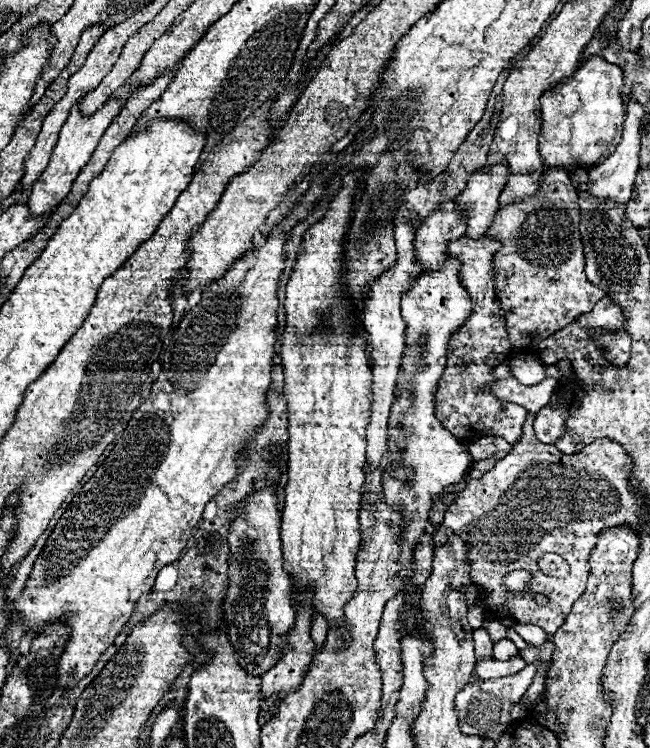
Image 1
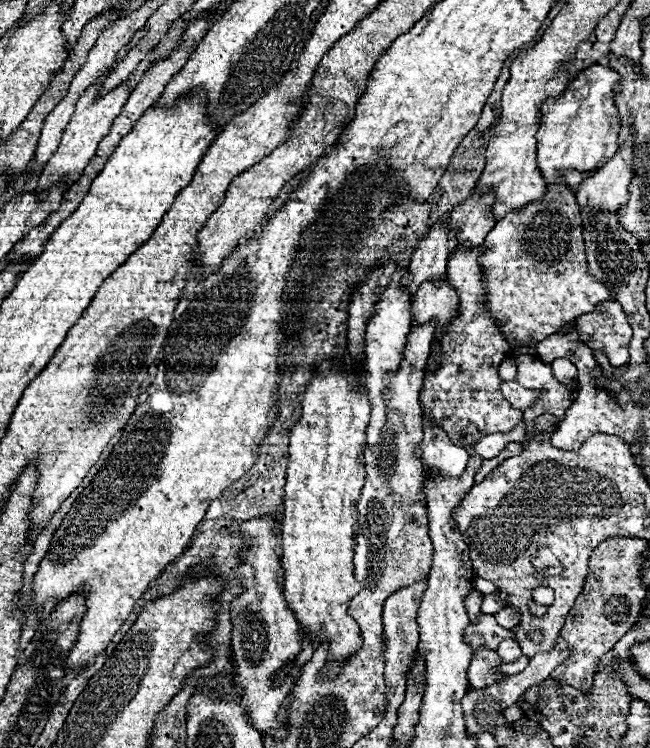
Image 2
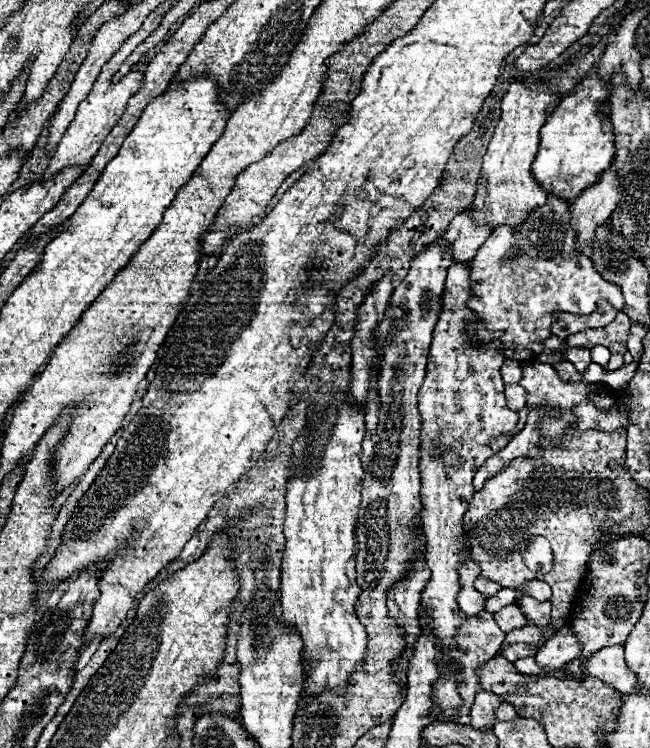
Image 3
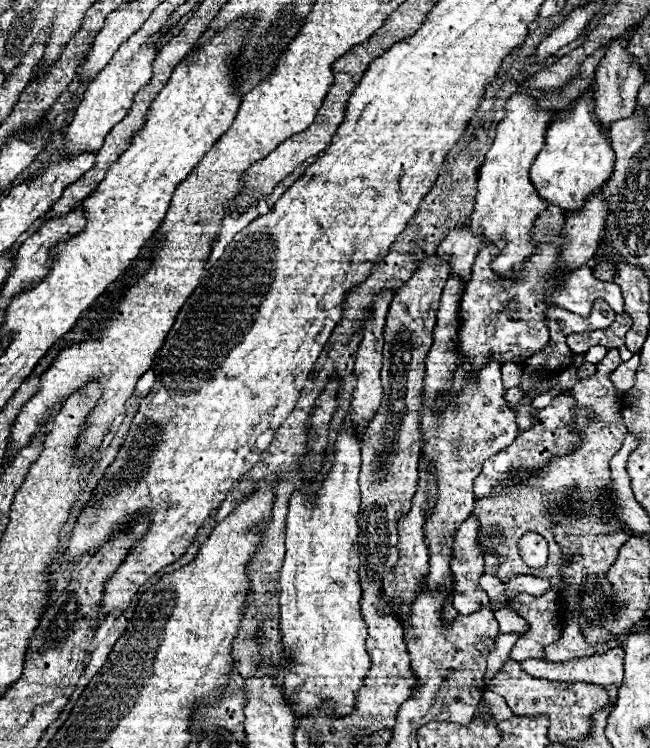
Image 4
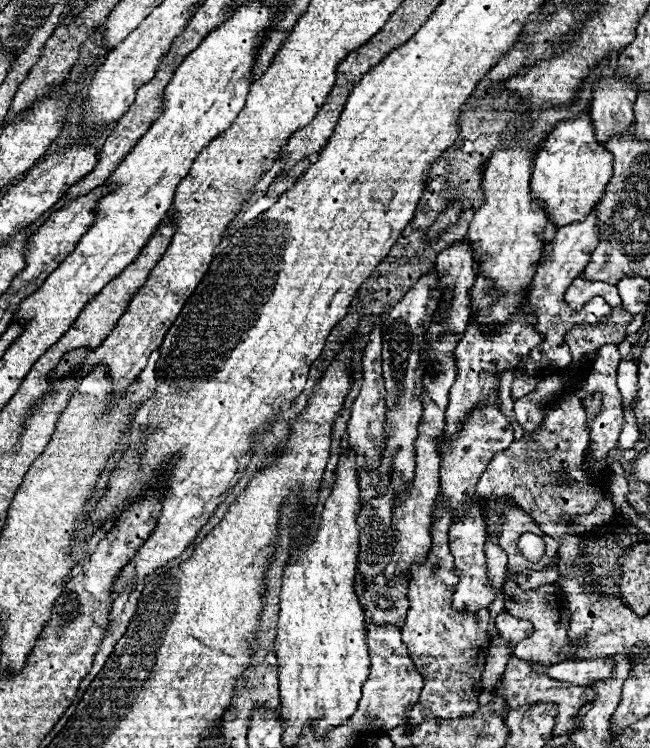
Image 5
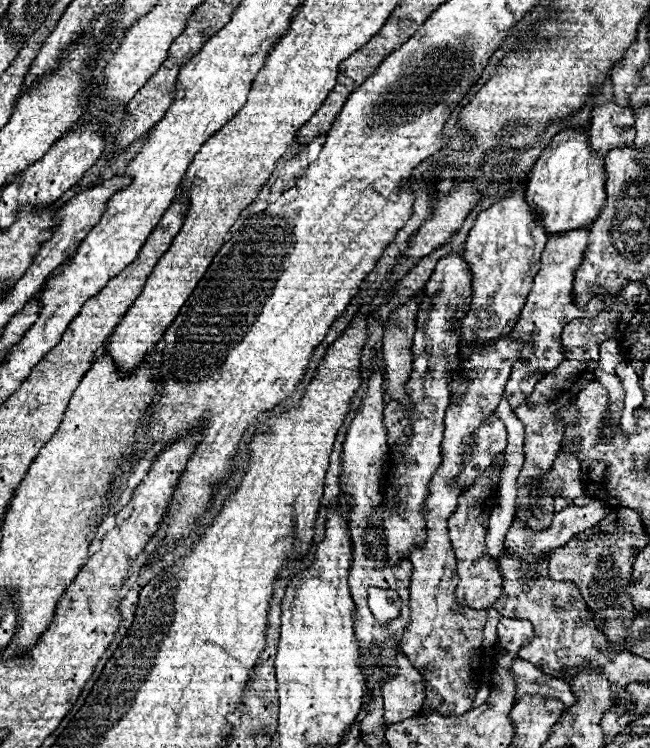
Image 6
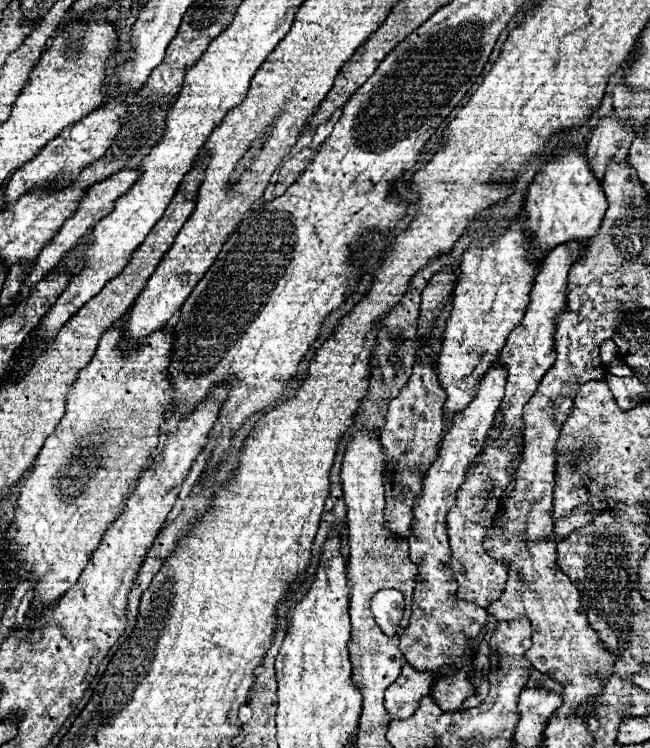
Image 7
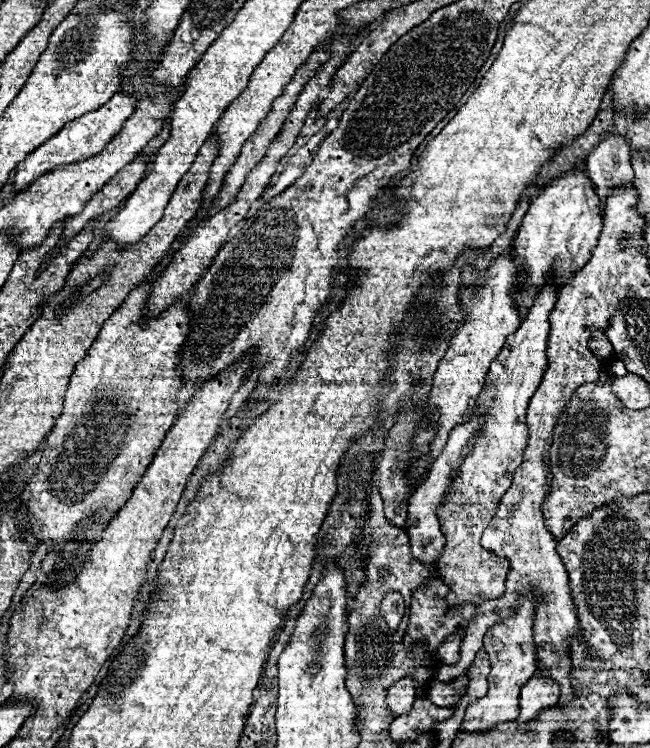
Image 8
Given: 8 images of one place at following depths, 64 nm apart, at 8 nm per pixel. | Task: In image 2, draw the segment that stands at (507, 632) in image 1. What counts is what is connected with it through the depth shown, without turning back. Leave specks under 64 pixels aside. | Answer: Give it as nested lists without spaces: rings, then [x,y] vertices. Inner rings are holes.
[[[480,614],[476,622],[468,624],[464,638],[474,652],[478,652],[482,646],[486,646],[488,650],[496,650],[498,642],[502,642],[504,638],[514,638],[514,632],[498,626],[492,614]]]

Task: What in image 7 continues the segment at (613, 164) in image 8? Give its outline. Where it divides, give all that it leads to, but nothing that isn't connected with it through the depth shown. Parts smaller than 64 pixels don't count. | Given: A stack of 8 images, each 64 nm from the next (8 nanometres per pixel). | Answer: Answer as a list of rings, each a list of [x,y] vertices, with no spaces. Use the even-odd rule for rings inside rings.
[[[616,116],[602,118],[592,132],[592,140],[586,146],[586,156],[594,176],[604,182],[606,166],[610,162],[626,162],[628,148],[634,142],[634,132],[622,130]]]

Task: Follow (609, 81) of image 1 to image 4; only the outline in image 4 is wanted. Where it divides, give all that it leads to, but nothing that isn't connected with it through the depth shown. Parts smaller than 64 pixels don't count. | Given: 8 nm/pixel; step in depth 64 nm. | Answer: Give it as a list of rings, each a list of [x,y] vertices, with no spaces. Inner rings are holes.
[[[592,88],[572,106],[570,112],[566,112],[560,118],[554,118],[546,130],[544,136],[544,148],[536,156],[530,178],[534,188],[538,190],[538,196],[548,202],[562,208],[566,216],[582,210],[586,204],[586,198],[590,194],[596,194],[604,188],[608,178],[612,176],[612,164],[614,164],[614,150],[608,144],[608,136],[600,132],[600,122],[594,114],[594,92]]]

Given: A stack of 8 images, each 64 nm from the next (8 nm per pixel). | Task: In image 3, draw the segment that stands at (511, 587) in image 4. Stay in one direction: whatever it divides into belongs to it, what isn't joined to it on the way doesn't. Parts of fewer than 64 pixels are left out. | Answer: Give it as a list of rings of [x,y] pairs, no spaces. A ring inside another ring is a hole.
[[[530,580],[530,582],[522,584],[520,590],[522,590],[524,594],[528,594],[528,596],[540,600],[540,602],[546,602],[546,600],[552,598],[552,590],[550,590],[550,586],[548,586],[546,582],[540,582],[540,580]],[[502,588],[496,596],[488,598],[486,610],[494,614],[498,608],[504,608],[506,604],[512,604],[512,602],[516,600],[516,596],[518,596],[518,590],[516,590],[516,588]]]

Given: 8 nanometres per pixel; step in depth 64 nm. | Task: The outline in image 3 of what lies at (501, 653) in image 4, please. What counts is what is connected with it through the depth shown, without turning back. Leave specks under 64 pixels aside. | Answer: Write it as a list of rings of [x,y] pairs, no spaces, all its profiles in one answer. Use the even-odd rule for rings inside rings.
[[[528,624],[526,628],[520,628],[520,630],[508,632],[506,638],[504,638],[504,644],[502,644],[500,652],[498,652],[498,656],[502,654],[502,650],[504,650],[506,646],[510,646],[510,644],[514,644],[514,642],[530,642],[530,644],[540,644],[540,646],[542,646],[542,632],[540,632],[538,626],[532,626],[532,624]]]

